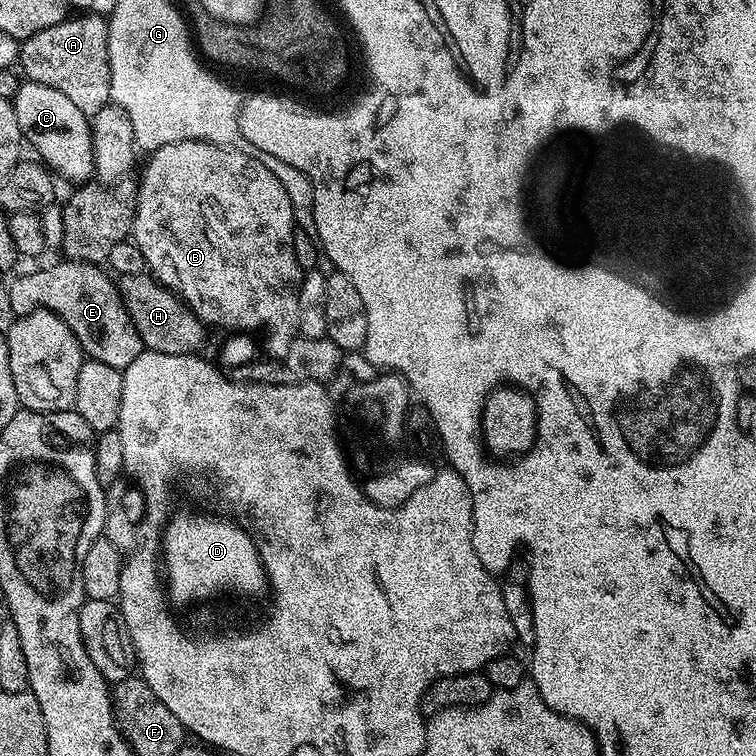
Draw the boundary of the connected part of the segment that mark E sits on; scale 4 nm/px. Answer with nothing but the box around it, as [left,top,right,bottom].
[8,258,145,370]

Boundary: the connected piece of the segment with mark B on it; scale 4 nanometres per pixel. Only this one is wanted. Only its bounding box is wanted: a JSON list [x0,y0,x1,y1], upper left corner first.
[130,140,302,358]

